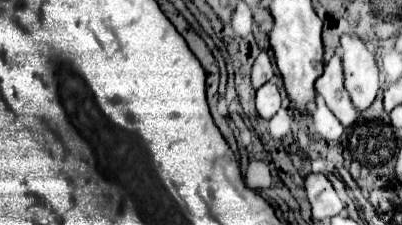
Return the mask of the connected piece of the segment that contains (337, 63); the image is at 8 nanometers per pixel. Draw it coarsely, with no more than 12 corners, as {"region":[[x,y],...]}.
{"region":[[333,55],[315,81],[341,125],[357,119],[345,89],[341,57]]}

